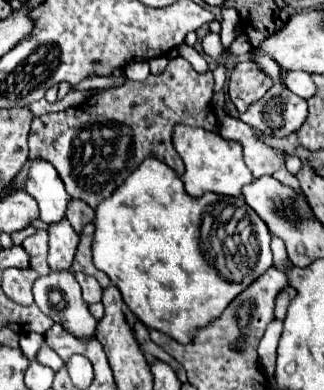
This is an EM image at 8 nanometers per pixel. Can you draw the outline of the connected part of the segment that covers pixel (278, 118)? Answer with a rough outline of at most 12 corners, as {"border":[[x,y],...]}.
{"border":[[273,86],[239,116],[265,136],[289,136],[307,102]]}

